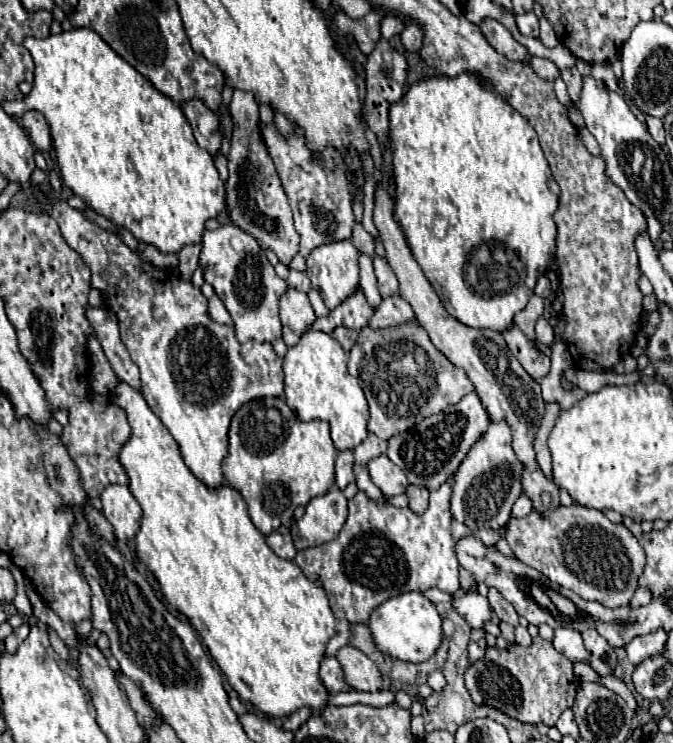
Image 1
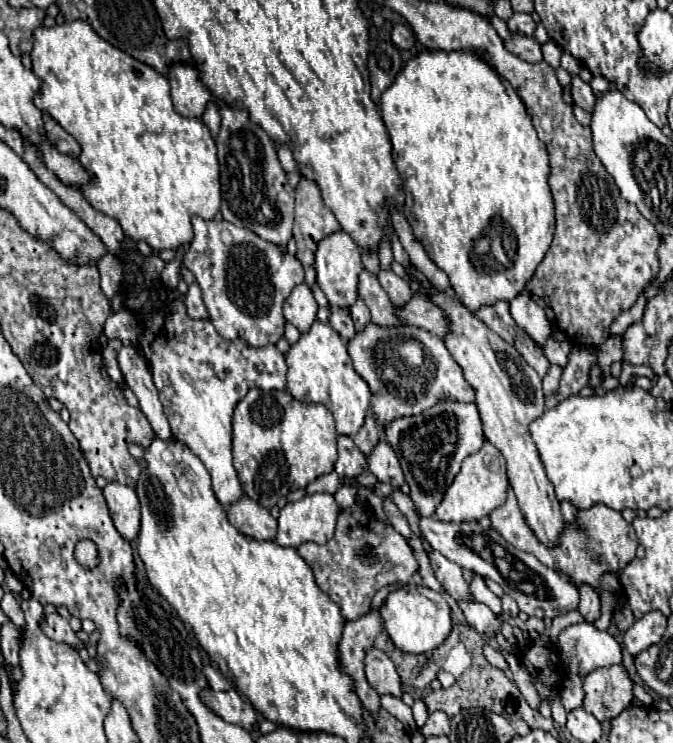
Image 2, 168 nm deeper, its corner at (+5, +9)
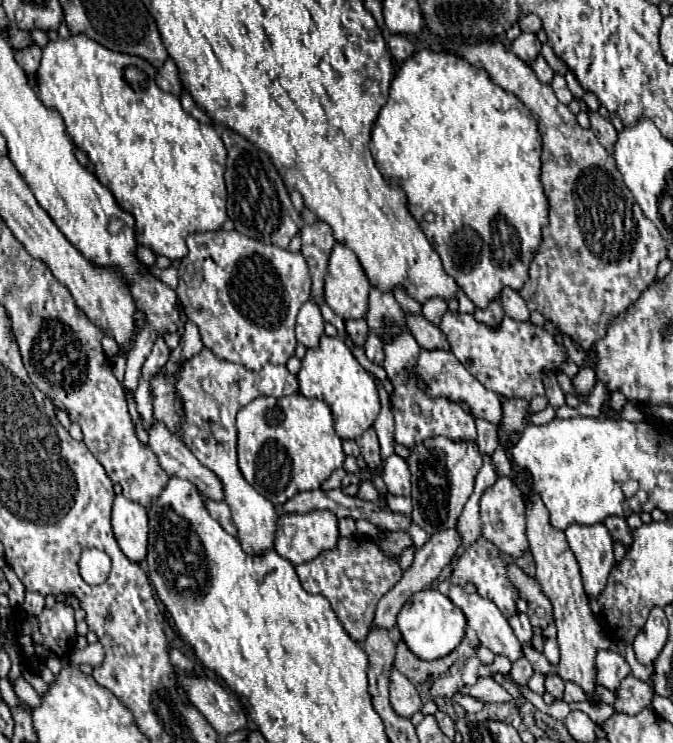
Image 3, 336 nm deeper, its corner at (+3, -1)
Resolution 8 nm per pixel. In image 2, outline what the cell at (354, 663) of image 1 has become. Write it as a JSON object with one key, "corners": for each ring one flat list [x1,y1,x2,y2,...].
{"corners":[[372,648,366,654,366,678,378,694,392,694,396,698,402,698,404,694,392,660,378,648]]}

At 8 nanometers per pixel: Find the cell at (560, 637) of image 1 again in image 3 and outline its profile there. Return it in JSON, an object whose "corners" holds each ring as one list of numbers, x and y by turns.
{"corners":[[598,650,596,656,596,680,598,684,606,686,608,690,616,690,620,680,626,678,630,674,630,666,626,664,626,660,612,652,612,650]]}

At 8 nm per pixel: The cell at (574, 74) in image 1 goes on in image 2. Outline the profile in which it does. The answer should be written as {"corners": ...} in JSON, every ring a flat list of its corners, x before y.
{"corners":[[574,76,572,78,572,98,578,106,582,106,586,112,592,112,594,106,596,106,596,96,590,88,590,84,582,82,580,76]]}

